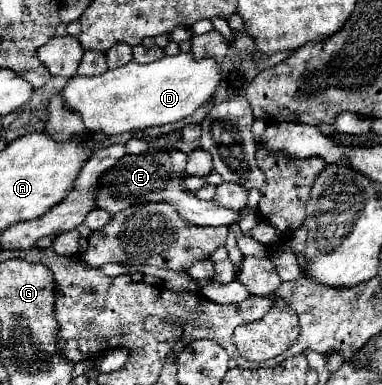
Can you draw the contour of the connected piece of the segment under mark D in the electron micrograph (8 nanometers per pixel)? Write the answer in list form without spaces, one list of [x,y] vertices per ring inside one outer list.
[[[191,54],[163,56],[151,64],[129,62],[101,76],[73,76],[61,90],[63,106],[79,112],[91,134],[123,134],[149,126],[163,126],[191,116],[205,104],[219,84],[221,72],[213,58],[195,60]]]

